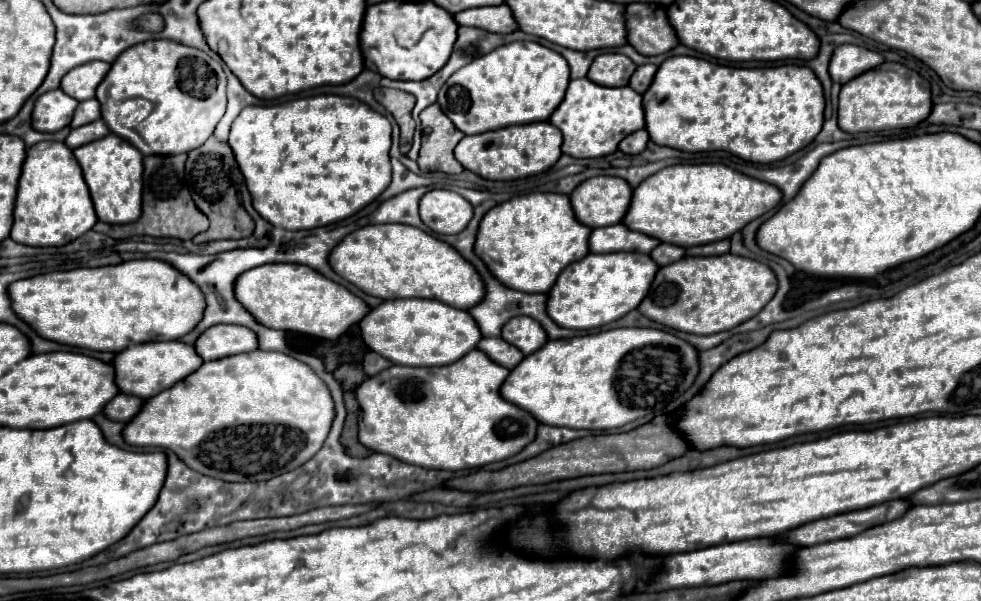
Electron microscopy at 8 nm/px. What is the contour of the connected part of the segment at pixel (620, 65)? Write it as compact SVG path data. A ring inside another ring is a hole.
M600 54L592 62L588 78L600 86L626 86L634 70L636 64L624 54Z

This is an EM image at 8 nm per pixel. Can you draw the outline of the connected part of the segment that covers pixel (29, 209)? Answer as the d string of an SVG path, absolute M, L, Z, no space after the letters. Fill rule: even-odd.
M38 142L28 148L18 182L10 238L26 246L62 246L86 234L98 222L88 186L72 150L64 142Z

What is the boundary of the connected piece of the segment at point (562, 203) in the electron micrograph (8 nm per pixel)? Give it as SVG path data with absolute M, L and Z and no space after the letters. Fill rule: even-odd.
M534 192L488 210L478 226L474 252L504 286L528 294L546 294L568 264L588 254L590 232L588 226L576 222L566 194Z

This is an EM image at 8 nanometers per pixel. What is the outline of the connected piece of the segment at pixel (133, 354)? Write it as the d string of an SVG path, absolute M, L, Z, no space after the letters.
M146 342L146 344L130 344L122 352L116 354L112 360L114 374L116 374L116 386L124 394L138 396L142 400L148 400L156 396L158 392L170 388L172 384L180 382L184 376L192 374L202 364L202 358L196 354L194 346L184 342Z

